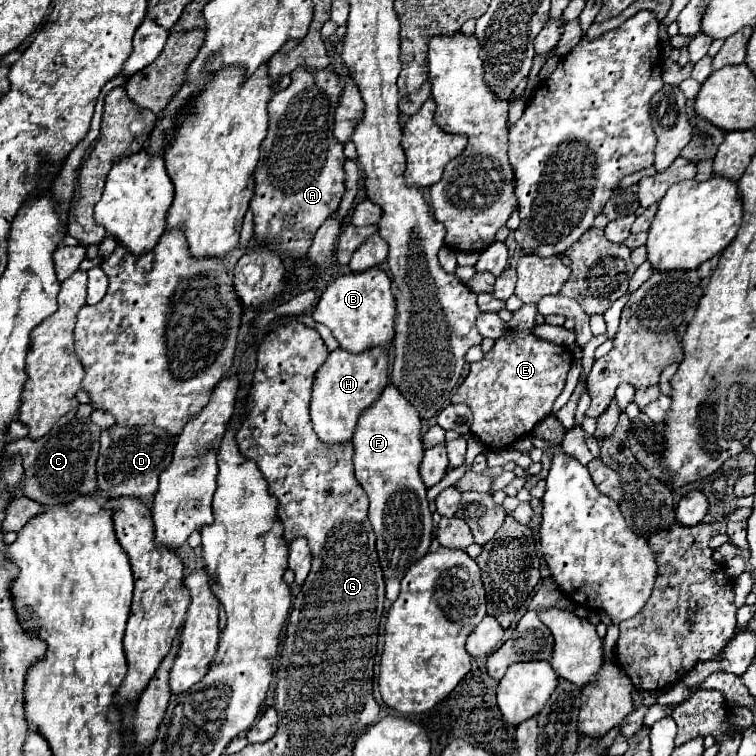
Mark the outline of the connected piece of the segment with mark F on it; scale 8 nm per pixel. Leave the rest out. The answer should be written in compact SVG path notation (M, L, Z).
M387 385L381 395L373 401L371 407L361 411L357 419L357 427L351 439L355 447L353 455L353 465L355 465L355 479L359 485L365 489L369 497L369 519L377 535L377 553L381 561L381 569L385 577L395 577L403 579L407 569L427 553L429 543L431 543L431 531L433 531L433 521L431 521L431 511L427 503L427 487L419 477L419 465L423 459L423 443L421 443L421 417L417 409L399 393L395 385Z

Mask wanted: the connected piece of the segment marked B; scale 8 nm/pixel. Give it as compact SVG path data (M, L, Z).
M379 267L337 277L315 305L313 319L329 327L339 345L351 353L361 353L377 345L391 349L391 339L395 335L395 297L389 277Z

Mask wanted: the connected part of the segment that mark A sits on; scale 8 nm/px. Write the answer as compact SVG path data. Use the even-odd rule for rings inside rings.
M301 67L295 69L291 77L291 85L285 91L277 91L269 103L269 133L261 143L261 159L255 169L255 195L251 199L251 211L255 213L255 241L259 245L275 241L277 247L281 243L287 253L303 259L319 225L339 207L339 201L345 193L343 145L333 137L335 109L339 105L339 97L345 85L341 83L339 75L329 67L319 71L309 71L307 67ZM283 229L291 233L291 239L283 241Z

